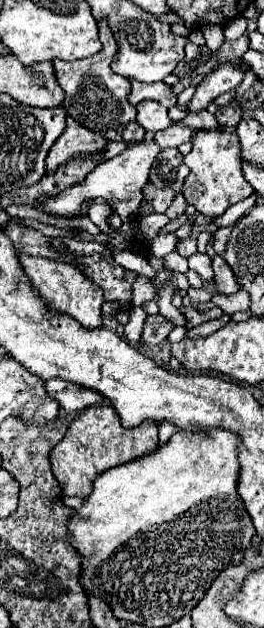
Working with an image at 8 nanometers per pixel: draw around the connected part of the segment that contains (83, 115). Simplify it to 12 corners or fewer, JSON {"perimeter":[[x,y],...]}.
{"perimeter":[[107,19],[103,49],[89,59],[55,59],[75,121],[121,139],[135,119],[131,85],[111,71],[117,53]]}

